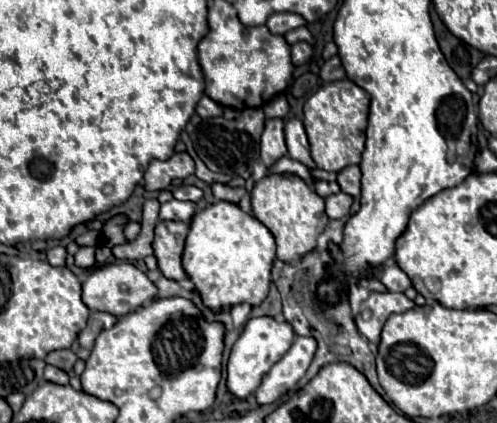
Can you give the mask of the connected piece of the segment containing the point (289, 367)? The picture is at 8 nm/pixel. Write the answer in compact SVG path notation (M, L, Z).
M297 336L293 348L265 374L261 386L255 392L259 404L271 404L287 390L291 390L307 372L317 352L317 340L311 336Z

